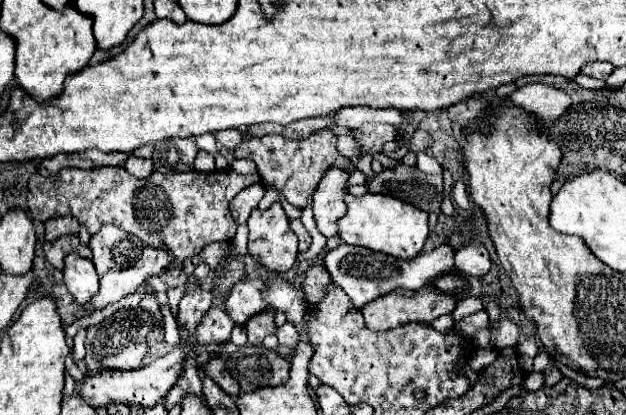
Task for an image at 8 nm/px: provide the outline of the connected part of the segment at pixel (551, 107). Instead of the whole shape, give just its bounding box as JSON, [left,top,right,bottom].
[510,83,570,123]

